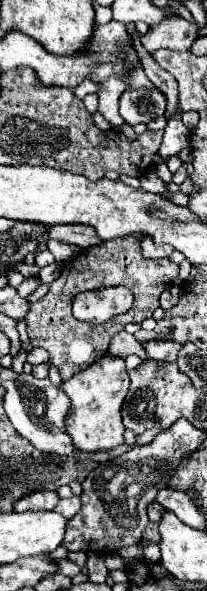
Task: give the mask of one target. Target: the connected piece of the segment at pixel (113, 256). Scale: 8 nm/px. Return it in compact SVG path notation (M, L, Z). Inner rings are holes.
M137 233L137 235L127 235L123 239L111 239L107 243L81 251L71 263L63 267L59 279L55 279L49 285L47 295L31 305L31 311L25 317L31 345L49 351L51 363L59 369L63 379L73 377L77 371L83 371L93 361L103 357L107 353L111 337L123 331L127 323L141 323L149 319L153 311L159 307L159 295L179 275L179 265L169 259L155 259L155 261L145 259L141 255L141 241L143 235ZM117 285L127 287L135 297L135 303L127 313L103 325L89 325L73 317L71 299L77 293L97 291L101 287L117 287Z

